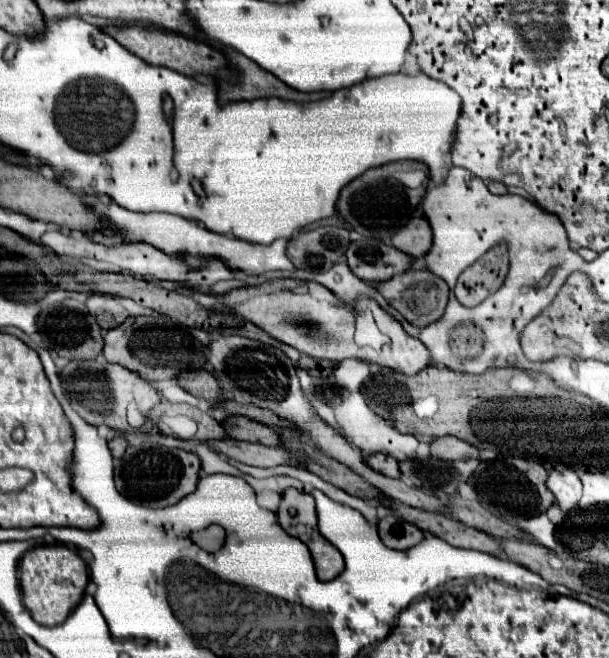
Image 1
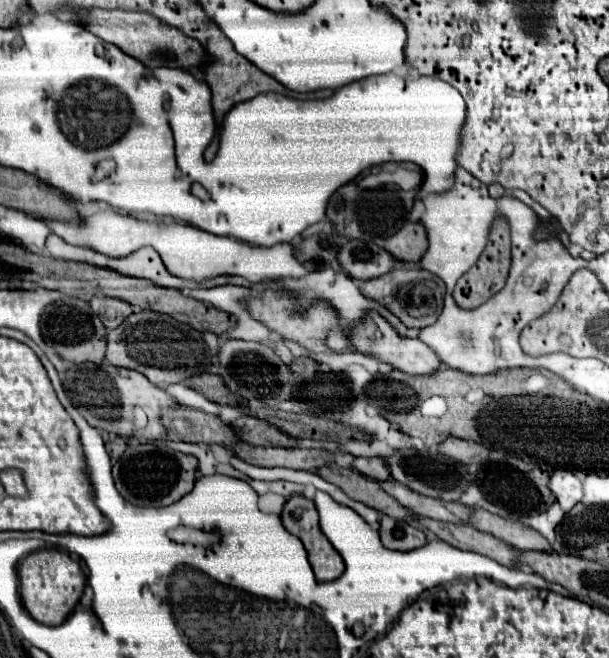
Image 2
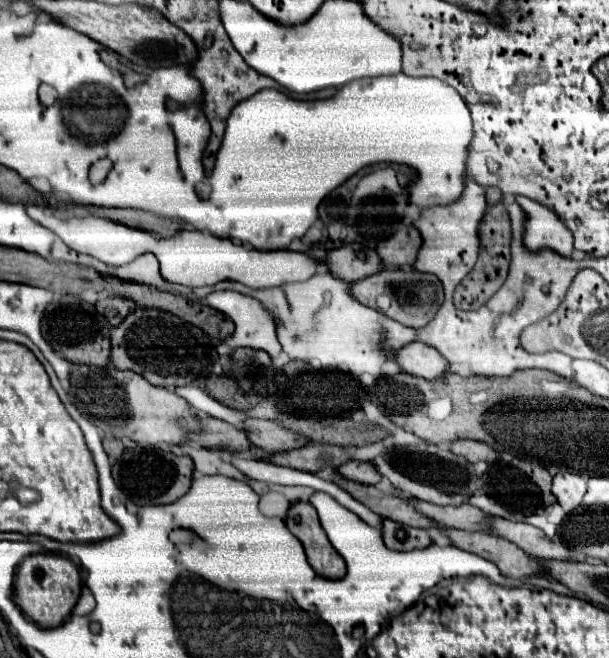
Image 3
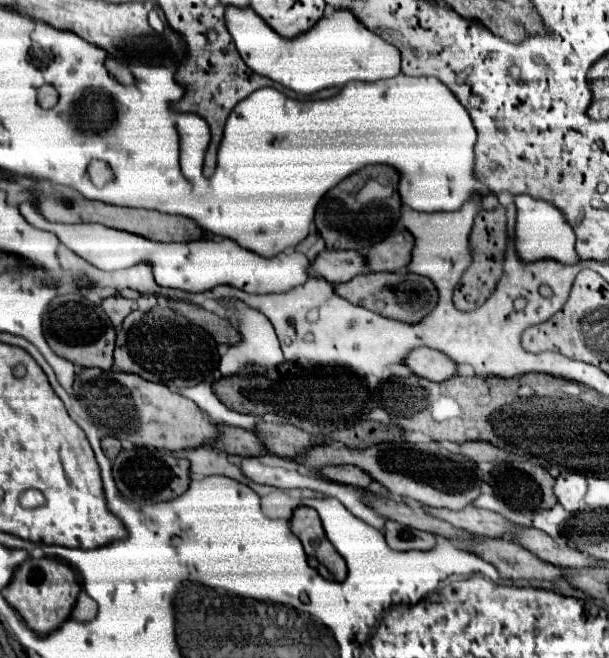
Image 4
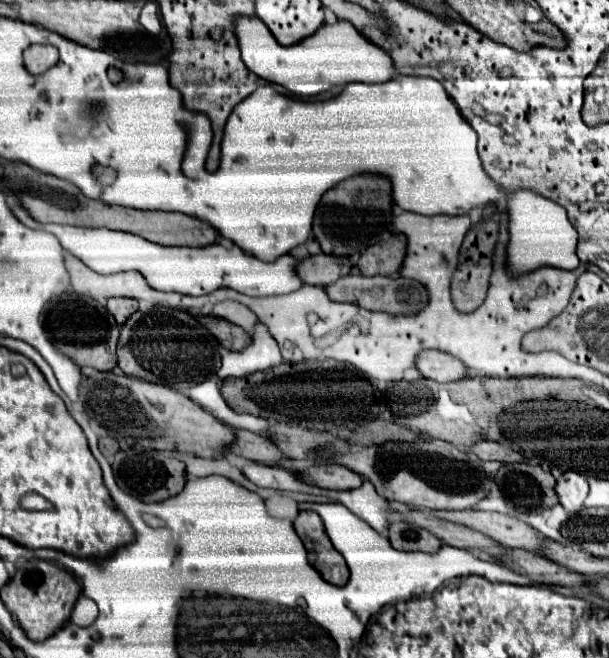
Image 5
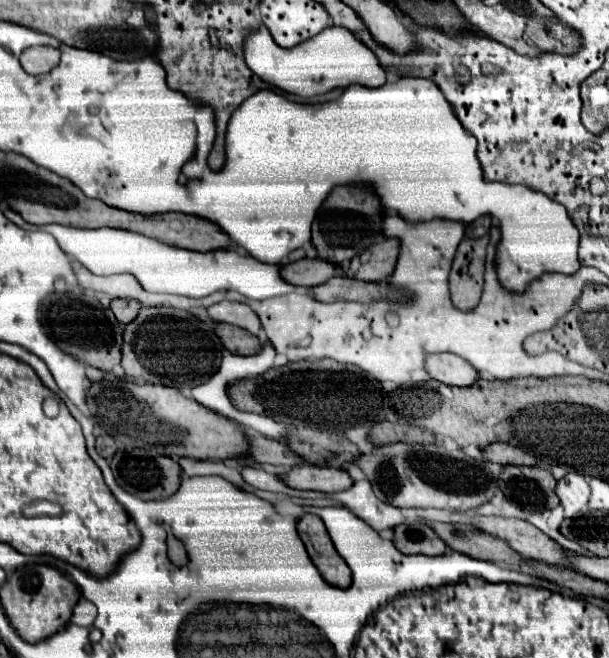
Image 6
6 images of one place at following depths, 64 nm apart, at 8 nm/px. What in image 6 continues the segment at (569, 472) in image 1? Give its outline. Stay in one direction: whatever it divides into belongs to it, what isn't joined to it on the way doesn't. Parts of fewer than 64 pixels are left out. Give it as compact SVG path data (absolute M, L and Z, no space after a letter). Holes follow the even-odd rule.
M570 472L562 480L558 480L556 494L558 494L560 504L564 506L568 518L580 518L588 512L590 484L578 472Z

